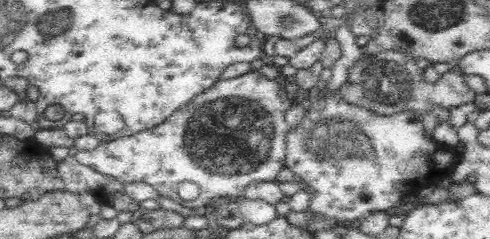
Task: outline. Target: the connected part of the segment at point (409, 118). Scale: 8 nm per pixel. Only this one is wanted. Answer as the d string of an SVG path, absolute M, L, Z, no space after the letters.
M341 18L335 31L342 50L341 57L331 67L332 75L328 87L301 105L306 110L301 122L287 132L286 160L288 166L300 178L299 186L311 192L311 204L307 210L313 215L324 215L338 222L353 222L377 211L386 211L397 206L401 198L415 194L424 186L446 184L453 169L459 164L457 153L450 146L443 146L433 138L427 138L423 131L421 114L401 112L401 114L373 114L360 106L351 106L343 101L335 90L347 82L351 68L363 58L362 48L357 44L353 31L349 29L346 18Z

